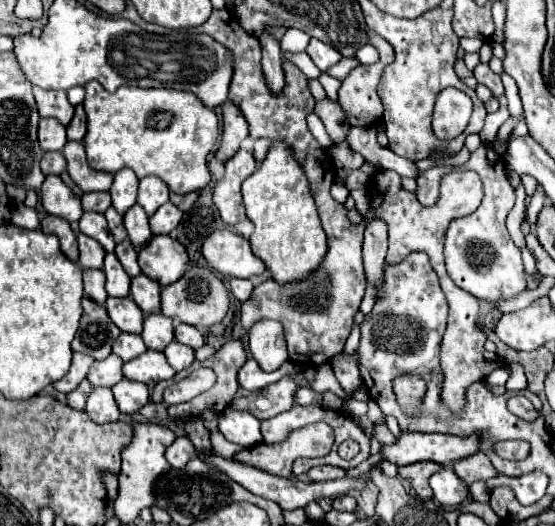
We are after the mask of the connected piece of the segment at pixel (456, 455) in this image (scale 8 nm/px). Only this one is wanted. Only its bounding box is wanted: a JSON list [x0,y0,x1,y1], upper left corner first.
[384,432,482,464]

